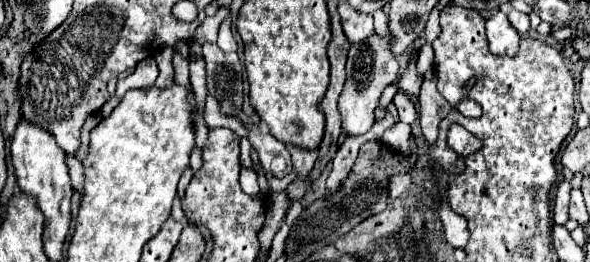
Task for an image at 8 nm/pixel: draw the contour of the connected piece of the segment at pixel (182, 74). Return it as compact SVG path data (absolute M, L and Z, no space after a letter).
M173 51L173 69L175 69L175 81L181 83L183 87L189 87L189 91L191 91L191 83L189 83L189 61L179 51Z

